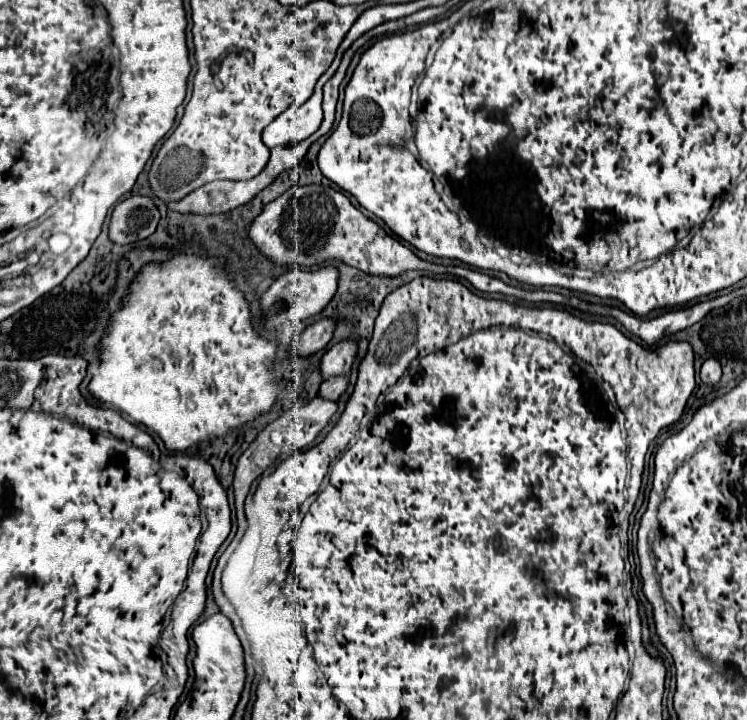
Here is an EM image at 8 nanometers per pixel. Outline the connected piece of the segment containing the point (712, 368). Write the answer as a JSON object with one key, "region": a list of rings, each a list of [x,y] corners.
{"region":[[[710,357],[702,363],[702,369],[700,369],[700,377],[704,383],[716,383],[720,381],[720,375],[722,375],[722,365],[718,359]]]}

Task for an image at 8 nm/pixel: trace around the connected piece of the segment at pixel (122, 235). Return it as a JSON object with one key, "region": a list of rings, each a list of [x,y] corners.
{"region":[[[132,195],[114,207],[110,219],[110,239],[126,245],[150,237],[160,221],[160,211],[150,197]]]}

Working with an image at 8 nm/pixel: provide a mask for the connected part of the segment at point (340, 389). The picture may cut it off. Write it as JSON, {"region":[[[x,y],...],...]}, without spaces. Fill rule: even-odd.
{"region":[[[330,377],[320,385],[320,395],[328,399],[338,399],[348,389],[348,377]]]}

